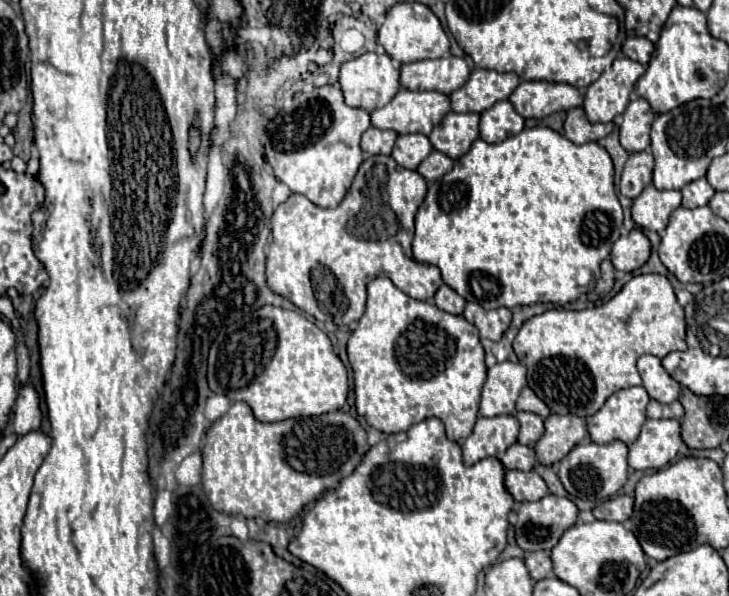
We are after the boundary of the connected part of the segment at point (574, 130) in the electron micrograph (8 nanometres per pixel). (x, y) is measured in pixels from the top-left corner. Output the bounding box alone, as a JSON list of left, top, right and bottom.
[564,107,614,143]

